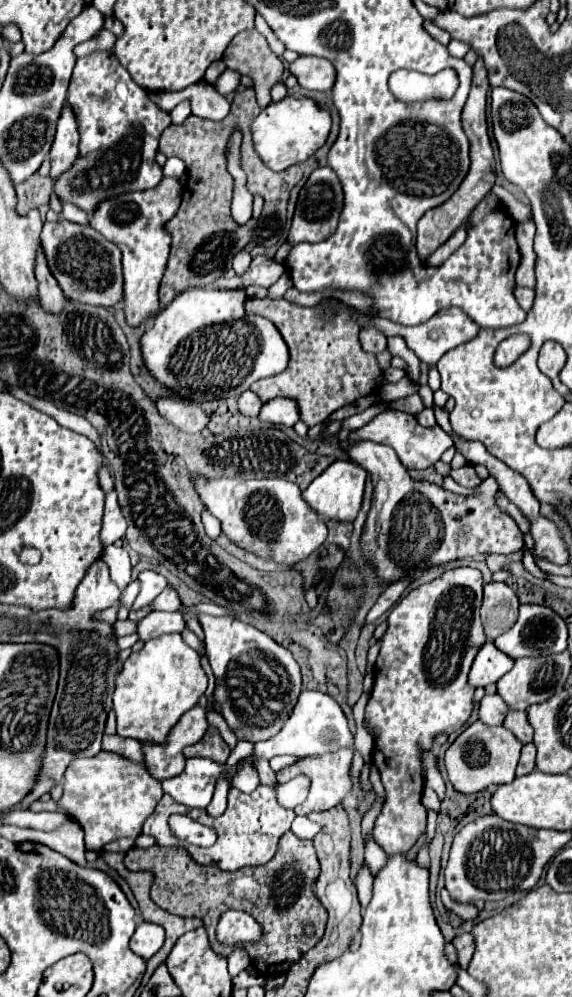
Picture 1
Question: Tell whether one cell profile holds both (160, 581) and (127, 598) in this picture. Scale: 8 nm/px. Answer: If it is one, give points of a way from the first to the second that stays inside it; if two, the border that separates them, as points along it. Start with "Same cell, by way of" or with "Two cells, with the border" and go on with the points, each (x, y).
Two cells, with the border (132, 610), (132, 605), (134, 604), (134, 601), (136, 600), (138, 593), (140, 593), (141, 583), (138, 579)

